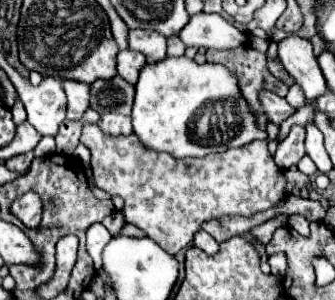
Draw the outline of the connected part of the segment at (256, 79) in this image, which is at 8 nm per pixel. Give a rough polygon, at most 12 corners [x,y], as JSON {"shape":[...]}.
{"shape":[[248,43],[208,49],[208,63],[238,75],[240,91],[262,119],[260,91],[286,95],[288,87],[266,69],[266,55]]}

